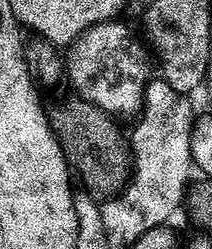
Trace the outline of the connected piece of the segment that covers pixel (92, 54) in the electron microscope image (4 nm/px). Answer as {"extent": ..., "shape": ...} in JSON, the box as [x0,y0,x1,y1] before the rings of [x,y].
{"extent":[66,18,153,118],"shape":[[[113,18],[110,20],[104,20],[101,24],[91,24],[88,29],[67,49],[68,54],[66,52],[66,78],[68,82],[71,81],[73,86],[76,87],[75,95],[81,100],[85,100],[94,106],[98,106],[101,110],[103,110],[103,112],[107,112],[108,115],[113,118],[121,118],[120,116],[135,117],[144,106],[144,95],[146,94],[146,88],[153,79],[152,64],[148,61],[148,54],[150,58],[150,52],[146,47],[145,41],[143,39],[140,41],[139,38],[127,28],[126,25],[119,24],[120,22],[121,21],[119,19]]]}

